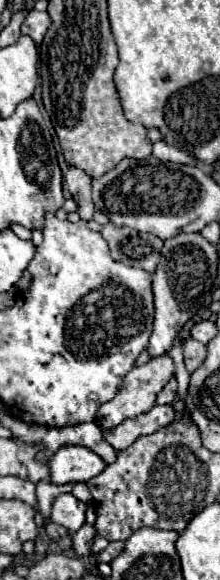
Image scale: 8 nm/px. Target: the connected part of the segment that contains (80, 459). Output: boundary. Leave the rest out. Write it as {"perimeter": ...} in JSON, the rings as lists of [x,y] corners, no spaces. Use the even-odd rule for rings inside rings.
{"perimeter":[[[81,445],[61,447],[49,461],[51,483],[87,483],[91,477],[97,477],[105,469],[105,461]]]}

